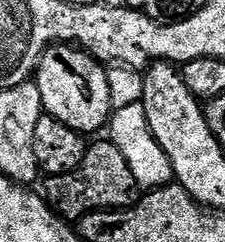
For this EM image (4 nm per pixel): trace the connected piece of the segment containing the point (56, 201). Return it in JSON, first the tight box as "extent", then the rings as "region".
{"extent":[46,141,141,221],"region":[[[110,141],[92,142],[87,148],[82,167],[64,175],[50,176],[46,182],[46,198],[56,212],[68,221],[77,221],[82,215],[88,215],[91,211],[131,207],[141,198],[141,189],[129,170],[129,161],[121,157],[121,149],[117,149],[117,145]]]}

